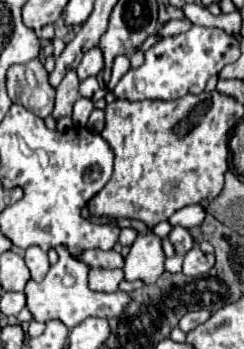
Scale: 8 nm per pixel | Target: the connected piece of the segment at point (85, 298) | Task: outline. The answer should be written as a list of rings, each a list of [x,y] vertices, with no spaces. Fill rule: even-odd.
[[[62,253],[58,263],[50,267],[48,275],[36,283],[36,281],[28,281],[26,283],[26,307],[30,309],[32,317],[36,321],[52,321],[58,319],[62,321],[68,329],[76,327],[78,323],[82,323],[88,317],[118,317],[122,313],[122,309],[126,307],[126,303],[130,302],[129,294],[123,291],[116,291],[113,293],[103,293],[90,291],[88,289],[88,265],[78,261],[76,257]]]

